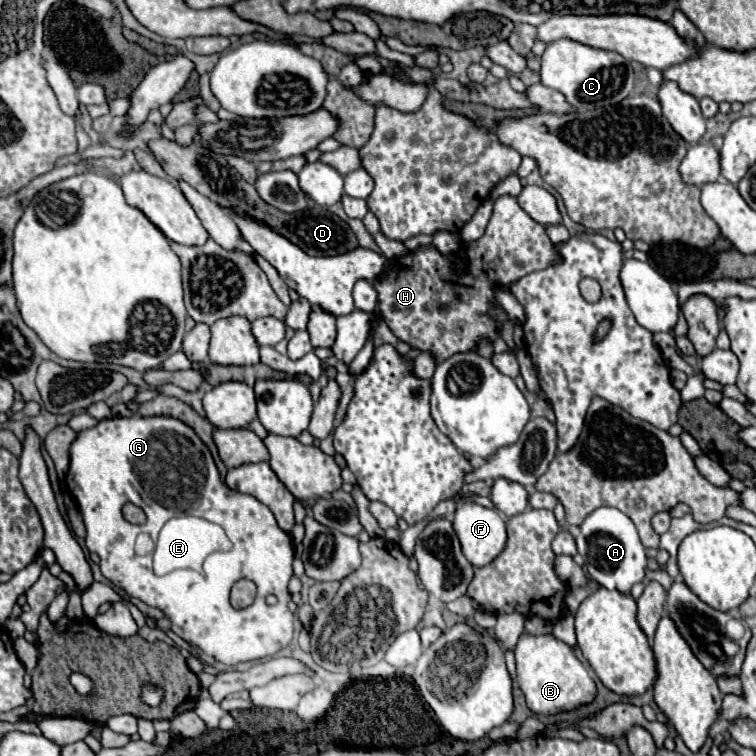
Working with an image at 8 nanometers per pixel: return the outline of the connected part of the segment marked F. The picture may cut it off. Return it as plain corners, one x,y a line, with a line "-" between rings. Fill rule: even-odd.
466,503
456,509
454,531
460,533
464,557
474,567
484,567
496,559
506,545
506,523
496,509

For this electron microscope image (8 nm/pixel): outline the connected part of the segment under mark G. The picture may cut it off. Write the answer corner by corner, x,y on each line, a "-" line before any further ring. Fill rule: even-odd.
142,415
128,417
128,419
112,417
106,421
100,421
96,427
80,431
76,441
72,443
70,471
66,475
66,485
86,525
86,547
88,551
100,557
102,575
114,587
120,587
128,597
136,597
150,607
158,607
170,619
172,631
178,637
182,637
190,645
196,645
202,653
214,657
226,667
232,667
244,661
272,657
280,649
290,645
292,633
294,633
294,615
286,603
290,601
288,581
292,577
292,559
294,559
292,539
286,531
278,527
272,511
264,503
260,503
252,495
232,491
220,479
220,473
212,461
208,447
200,441
200,437
188,425
184,425
182,421
174,417
142,417
-
128,501
142,507
142,511
146,513
144,525
132,525
124,519
122,507
-
182,515
194,515
194,517
200,517
200,519
206,519
210,523
218,523
224,527
234,547
232,551
222,553
222,575
204,575
190,569
182,569
182,571
174,571
174,573
158,577
152,571
152,555
138,557
134,553
134,541
138,533
150,533
150,537
156,539
162,525
168,519
182,517
-
240,579
254,581
258,587
258,595
252,607
236,611
230,605
230,589
-
268,595
276,596
277,603
269,605
266,601

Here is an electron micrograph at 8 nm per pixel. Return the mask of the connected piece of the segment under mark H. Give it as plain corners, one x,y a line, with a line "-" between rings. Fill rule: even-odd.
504,195
494,203
494,211
488,221
486,233
476,243
462,245
460,259
466,263
464,273
454,269
454,259
440,255
434,247
420,247
416,253
408,253
404,257
394,259
390,271
382,273
380,277
376,277
372,281
378,291
380,313
382,313
384,321
388,323
388,327
392,329
392,333
416,349
432,351
436,355
438,363
452,357
454,353
476,349
476,343
484,337
494,341
500,333
498,333
496,323
488,317
488,309
490,309
490,305
494,305
492,287
494,285
508,287
510,283
518,281
526,273
532,273
532,271
548,267
550,263
556,263
558,255
556,255
544,227
540,223
532,221
532,217
528,217
528,213
524,213
524,209
520,209
516,197

